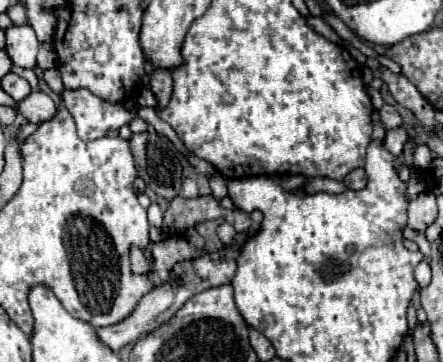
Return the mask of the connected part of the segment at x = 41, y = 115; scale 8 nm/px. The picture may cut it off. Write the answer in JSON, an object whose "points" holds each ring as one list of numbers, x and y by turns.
{"points":[[31,91,23,101,19,101,17,109,29,123,43,123,57,113,55,101,43,91]]}

